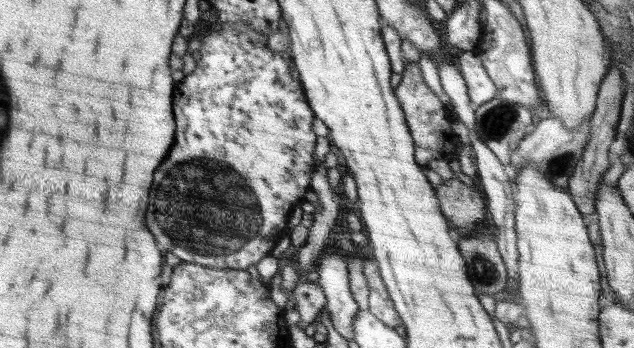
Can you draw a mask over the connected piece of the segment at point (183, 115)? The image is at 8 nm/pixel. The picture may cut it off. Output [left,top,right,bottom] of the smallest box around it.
[146,22,319,270]

